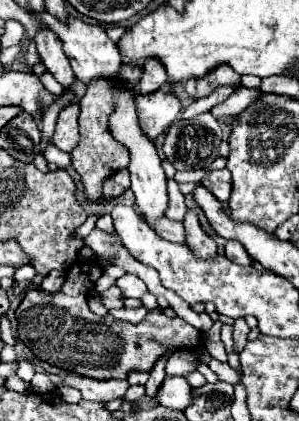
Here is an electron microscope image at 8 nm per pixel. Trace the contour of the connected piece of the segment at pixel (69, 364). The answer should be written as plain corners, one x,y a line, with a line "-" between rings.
83,262
67,272
63,288
49,294
33,288
17,308
19,338
43,362
95,380
127,380
131,372
151,372
155,362
175,350
195,350
203,346
201,330
181,318
147,316
139,324
121,322
113,316
97,316
87,308
87,294
101,276
97,262

